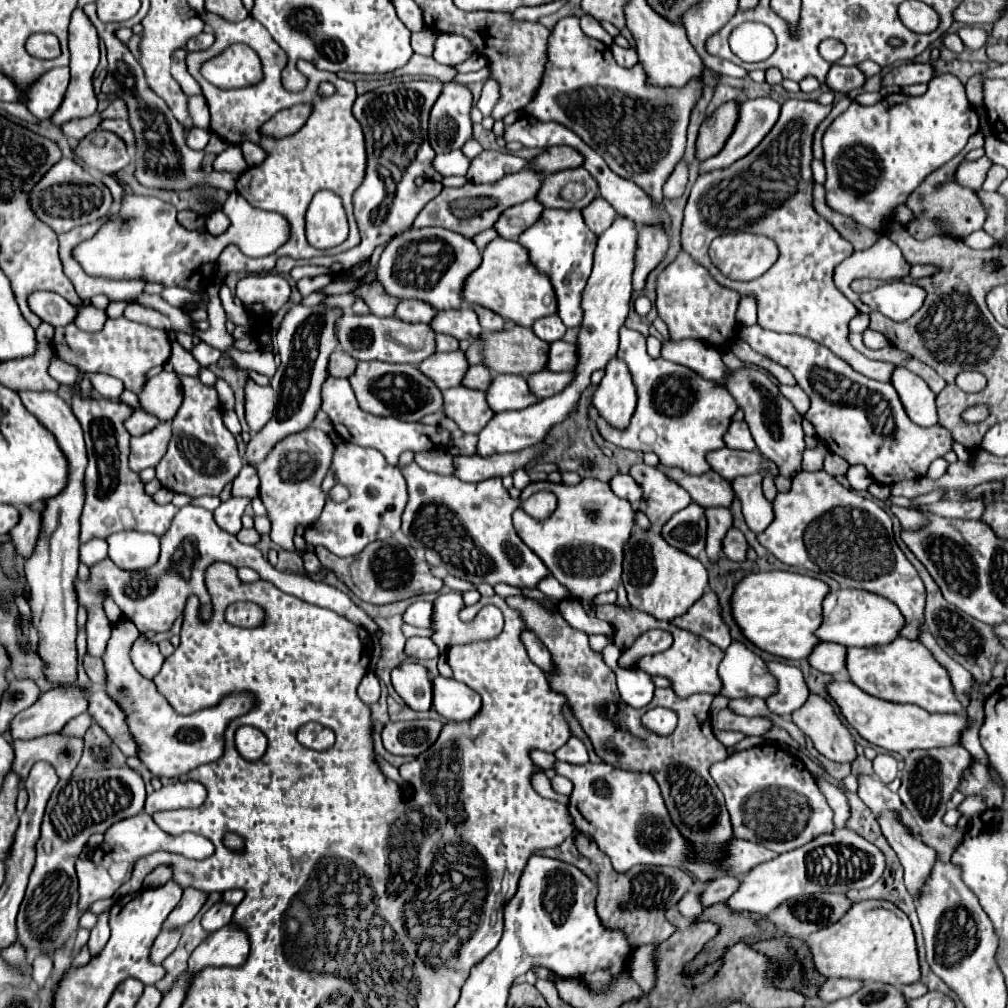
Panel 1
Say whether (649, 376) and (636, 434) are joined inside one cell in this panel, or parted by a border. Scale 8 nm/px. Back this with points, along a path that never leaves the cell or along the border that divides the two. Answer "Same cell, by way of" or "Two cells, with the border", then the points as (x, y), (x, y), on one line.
Same cell, by way of (637, 417)

